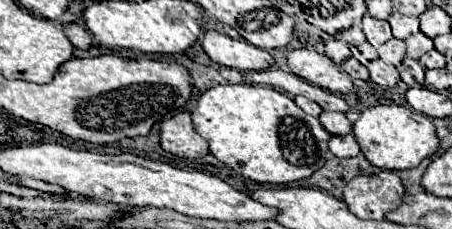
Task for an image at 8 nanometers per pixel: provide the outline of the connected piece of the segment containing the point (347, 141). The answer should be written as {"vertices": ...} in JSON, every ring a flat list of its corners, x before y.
{"vertices":[[352,134,348,136,332,136,328,142,328,148,338,158,352,158,360,154,360,146]]}

